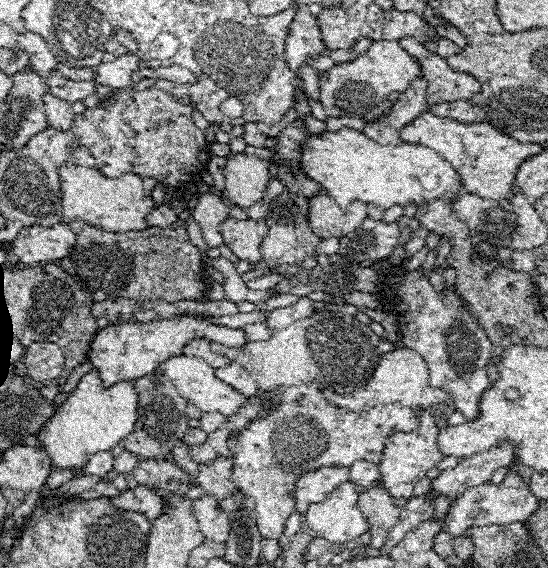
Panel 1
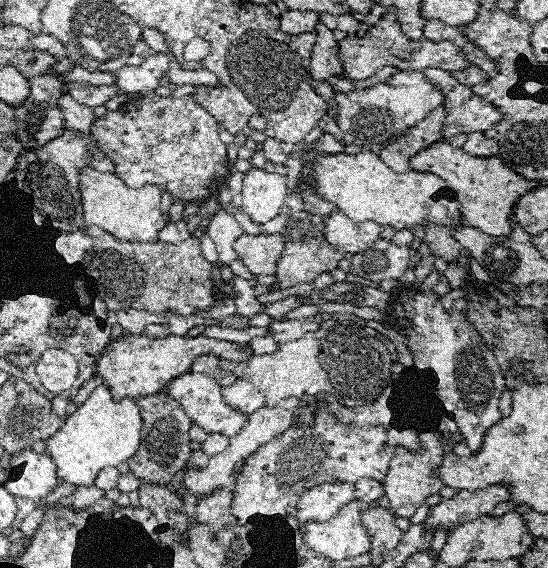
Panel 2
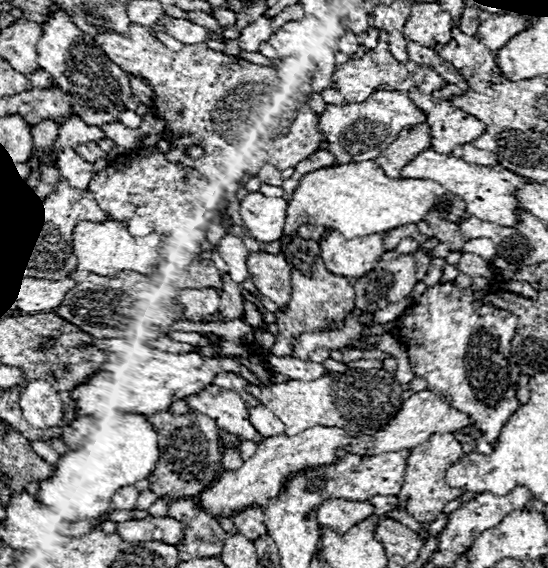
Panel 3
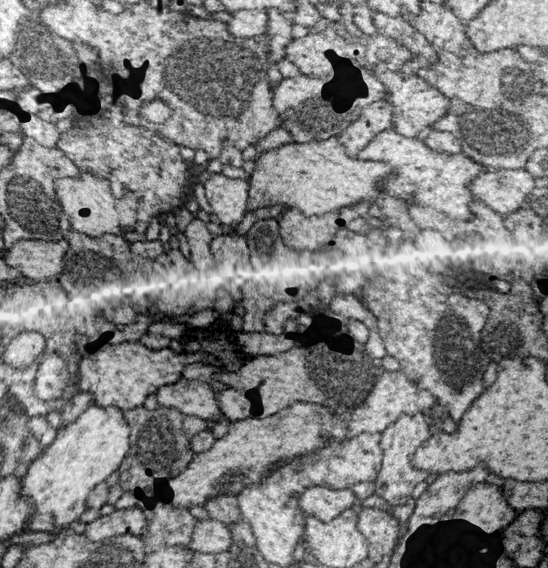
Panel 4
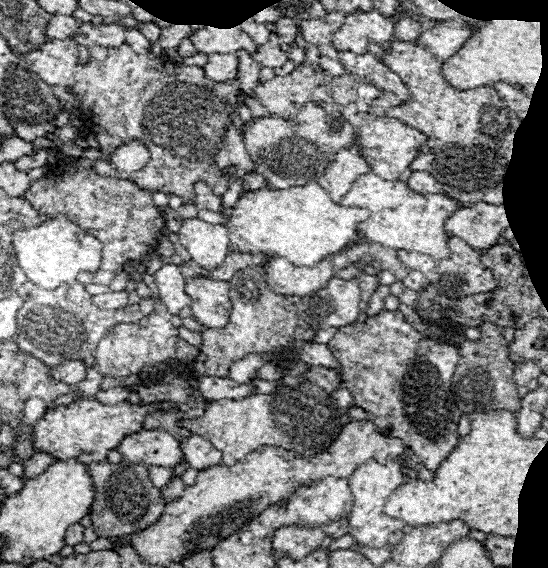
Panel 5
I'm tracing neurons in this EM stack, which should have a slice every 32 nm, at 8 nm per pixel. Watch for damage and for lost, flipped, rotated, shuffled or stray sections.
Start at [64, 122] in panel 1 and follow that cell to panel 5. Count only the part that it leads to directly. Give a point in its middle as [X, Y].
[15, 183]

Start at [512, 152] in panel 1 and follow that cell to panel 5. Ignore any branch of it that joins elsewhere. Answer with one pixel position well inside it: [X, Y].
[403, 219]

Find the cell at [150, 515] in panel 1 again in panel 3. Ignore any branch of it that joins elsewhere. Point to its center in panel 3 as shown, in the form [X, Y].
[166, 530]

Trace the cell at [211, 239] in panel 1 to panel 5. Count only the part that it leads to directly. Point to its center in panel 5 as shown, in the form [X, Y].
[172, 284]

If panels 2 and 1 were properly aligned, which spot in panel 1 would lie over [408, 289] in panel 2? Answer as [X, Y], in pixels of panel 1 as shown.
[396, 266]

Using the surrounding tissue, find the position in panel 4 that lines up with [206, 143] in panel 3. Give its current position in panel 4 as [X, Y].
[165, 105]

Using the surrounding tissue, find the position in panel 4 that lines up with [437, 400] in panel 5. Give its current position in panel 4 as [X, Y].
[466, 350]

